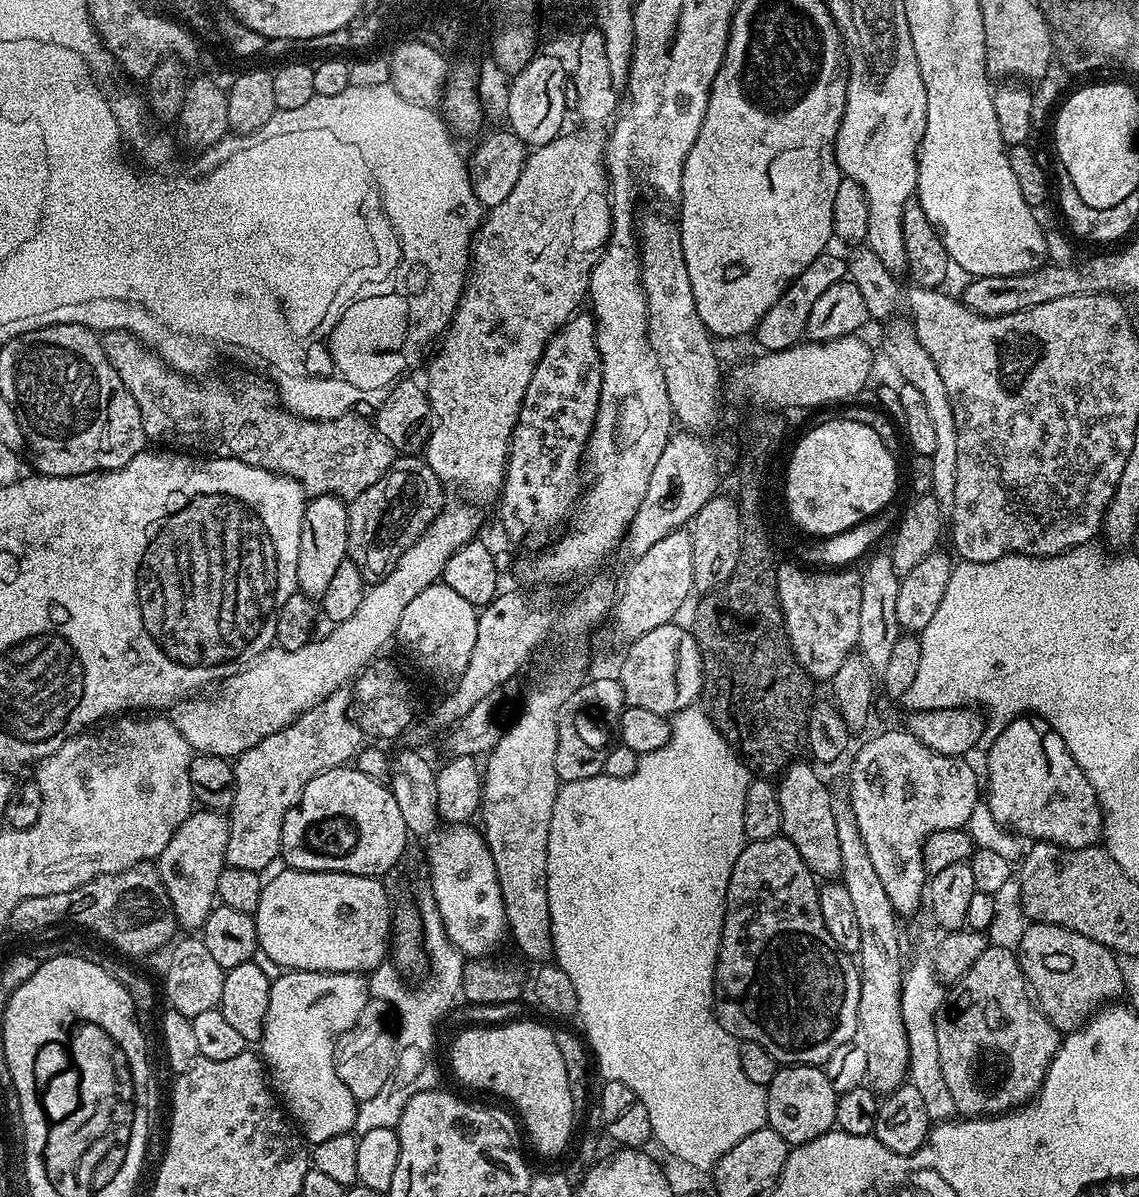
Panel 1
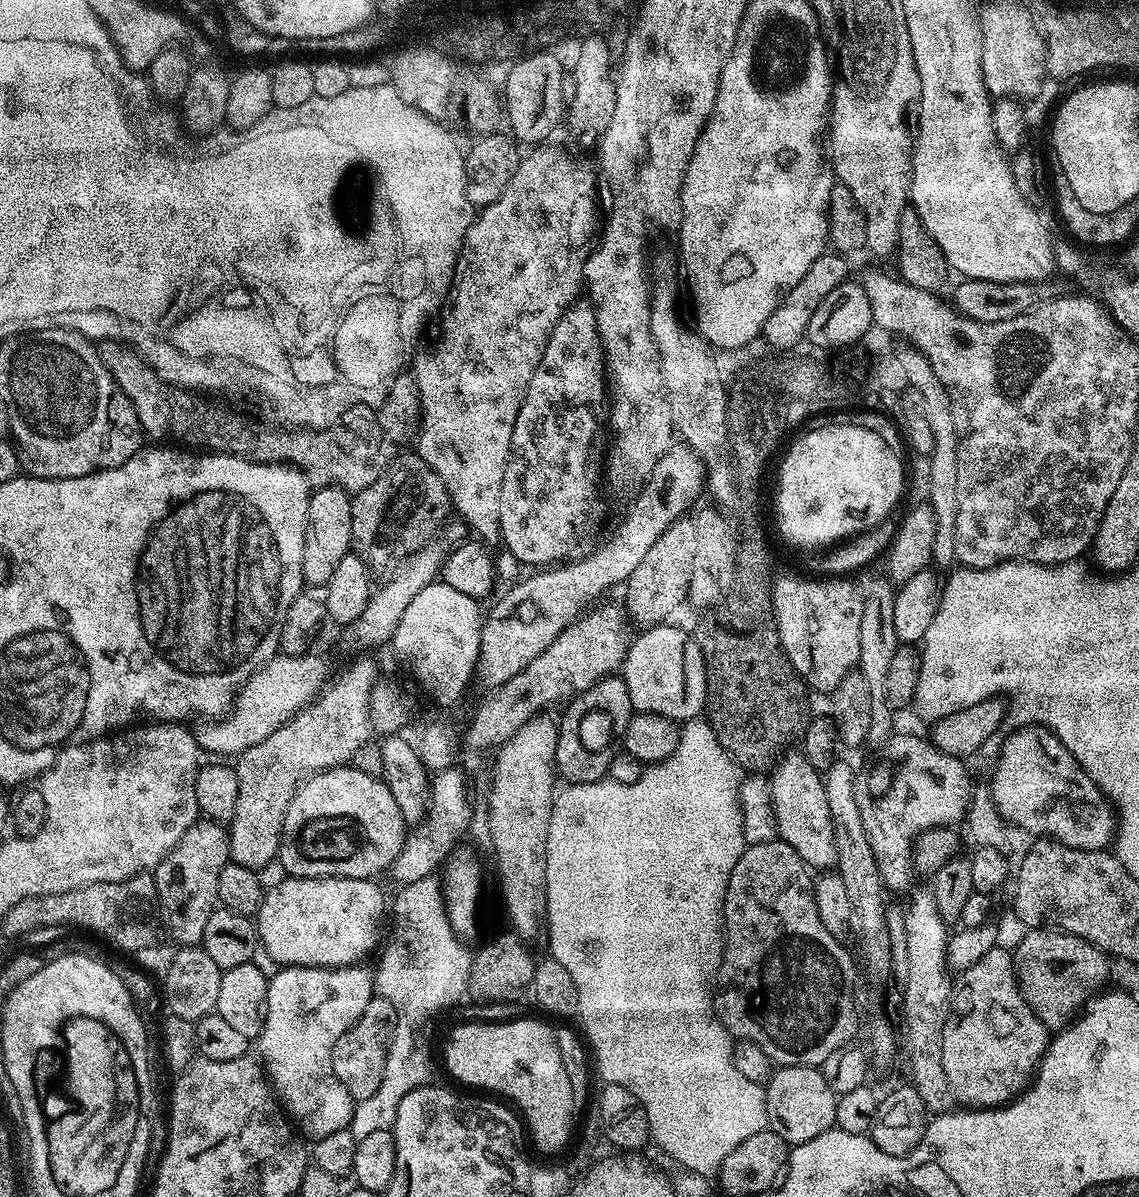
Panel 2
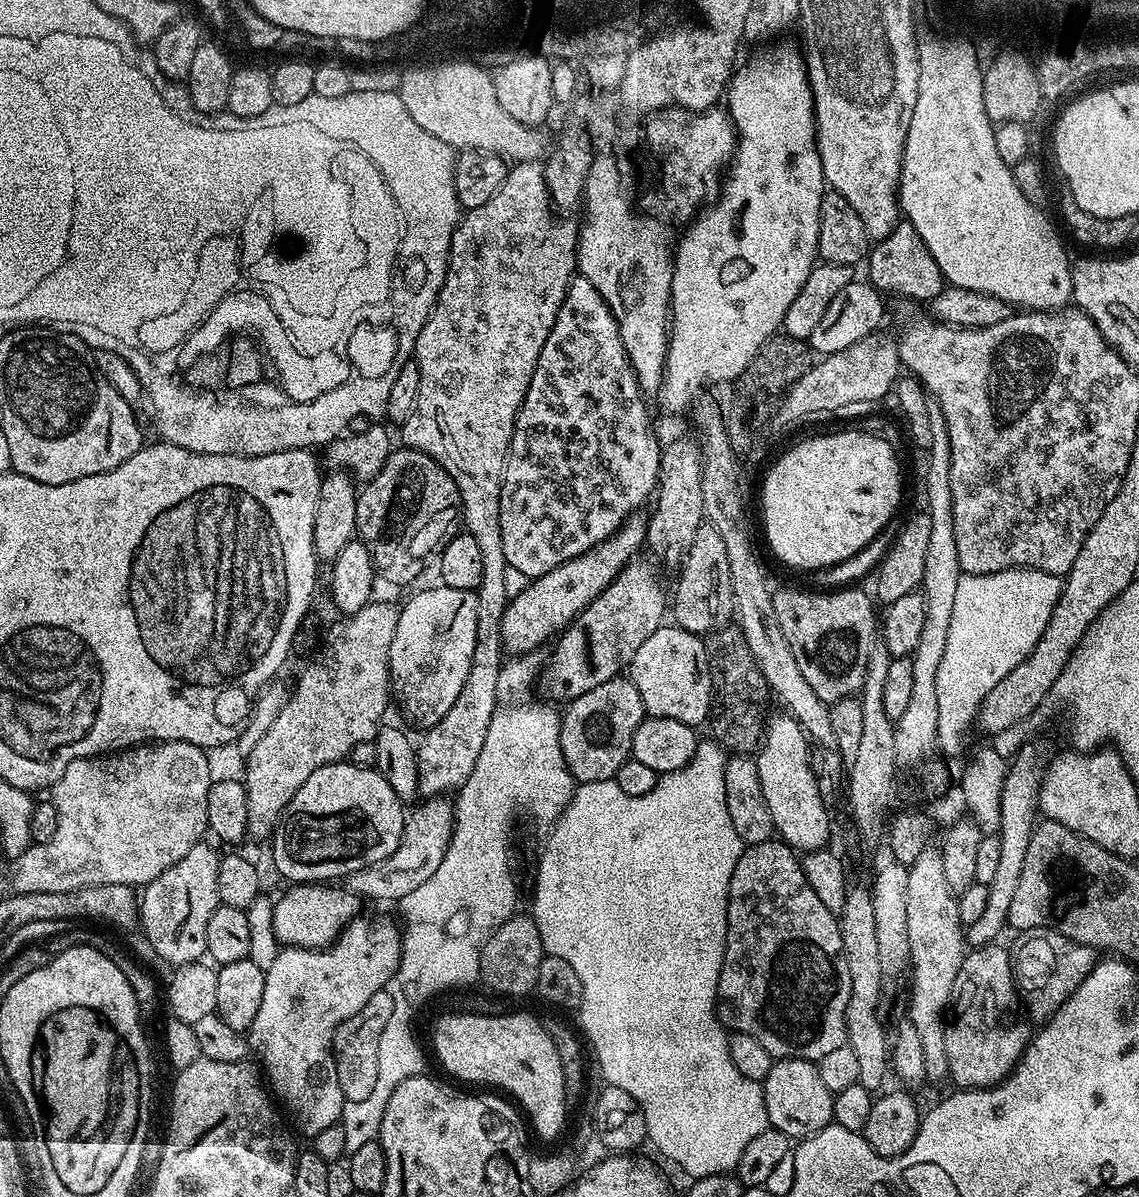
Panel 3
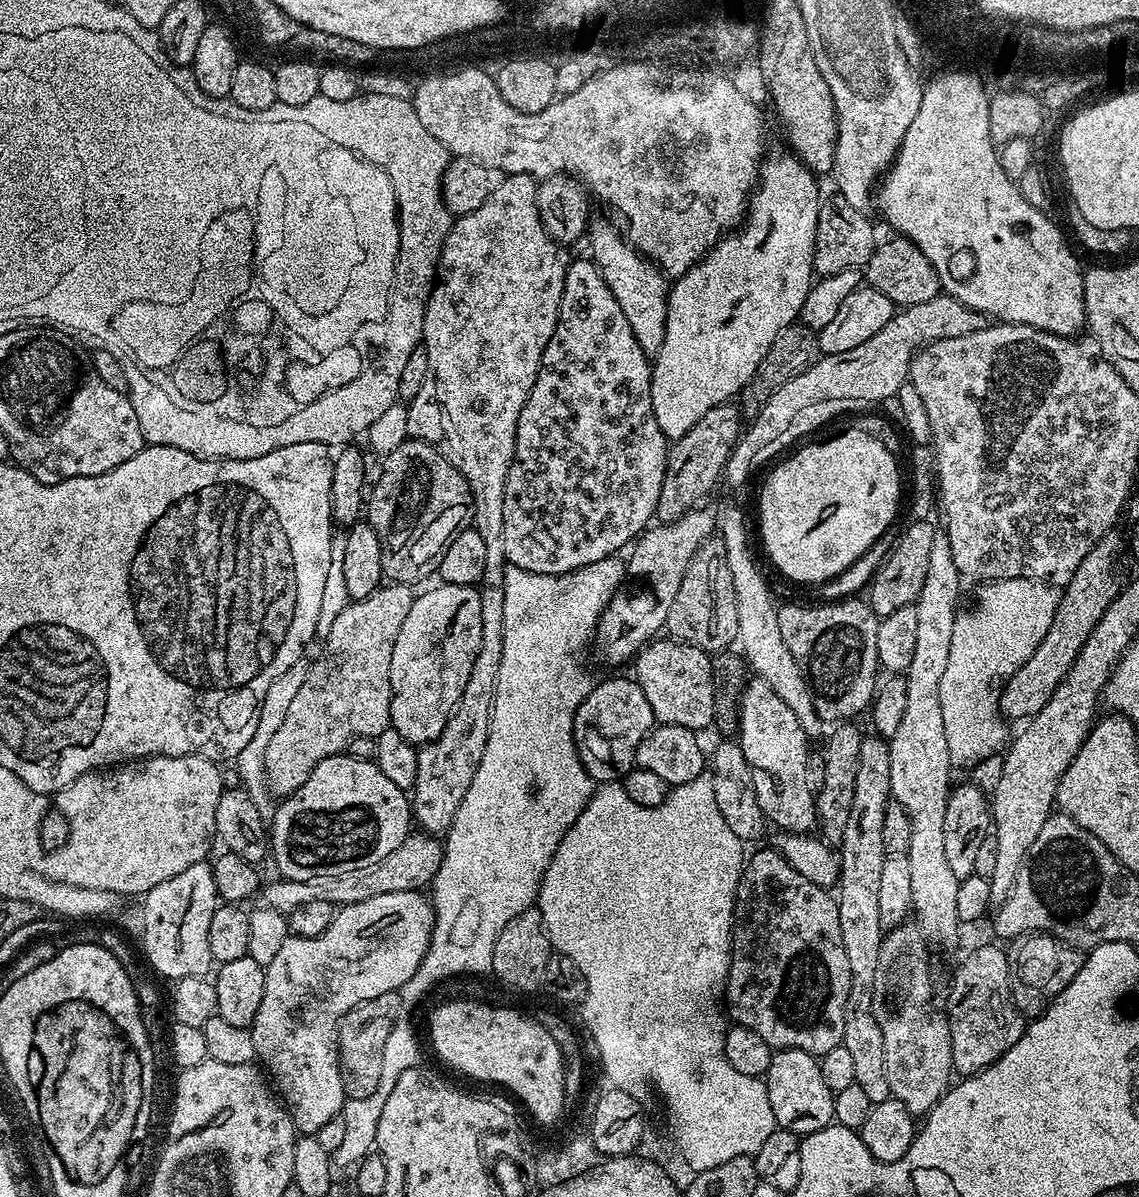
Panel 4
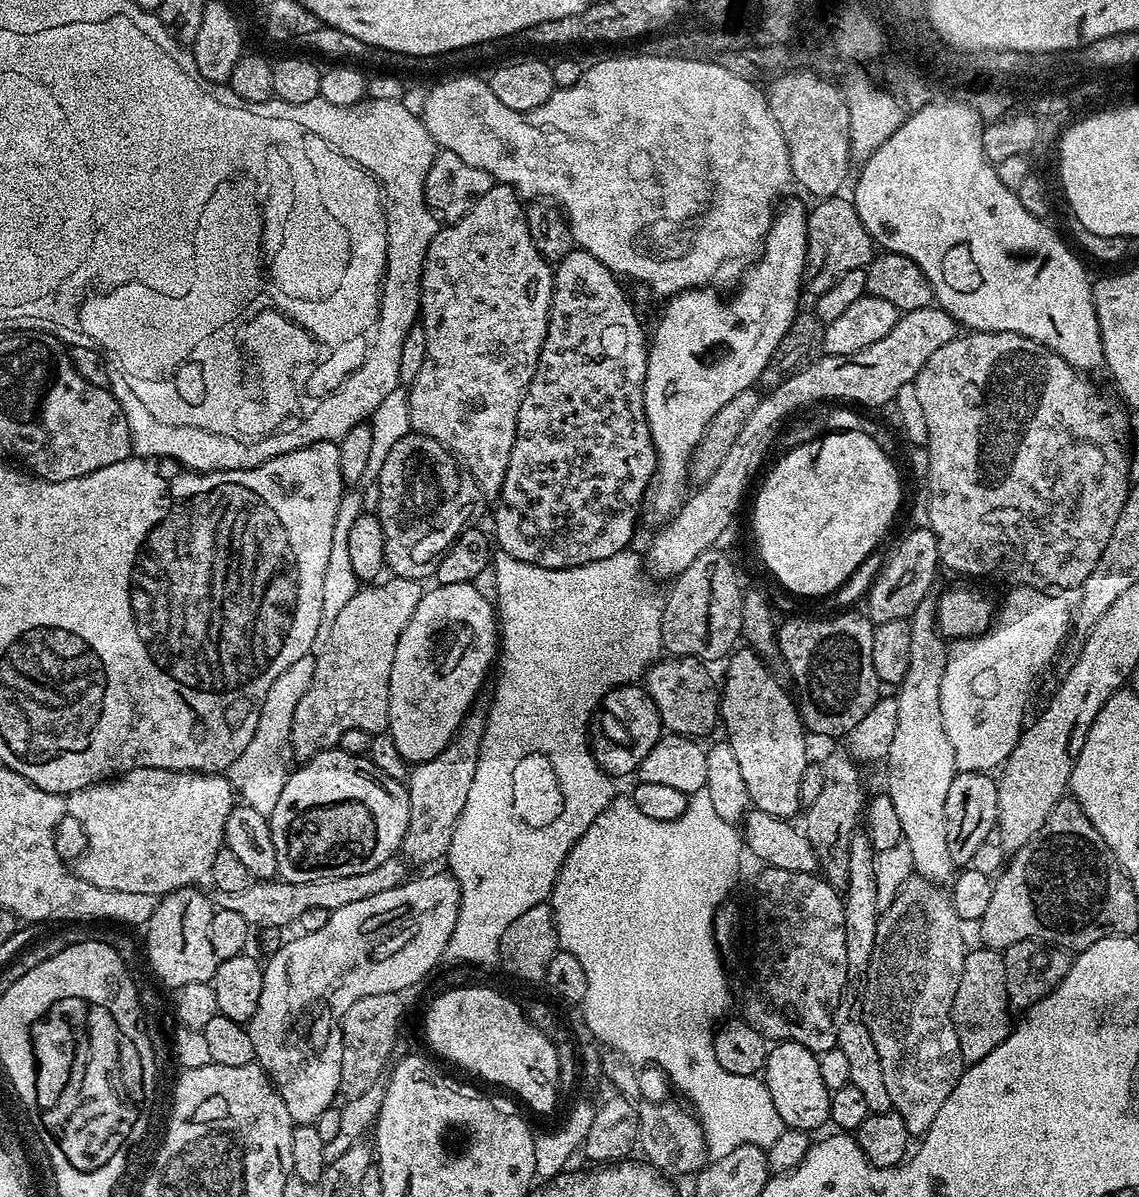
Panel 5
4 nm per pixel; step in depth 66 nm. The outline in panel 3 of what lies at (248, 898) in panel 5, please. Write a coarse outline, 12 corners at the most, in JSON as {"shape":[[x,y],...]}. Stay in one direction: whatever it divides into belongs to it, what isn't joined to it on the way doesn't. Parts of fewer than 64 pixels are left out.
{"shape":[[432,798],[405,819],[398,850],[351,872],[348,891],[398,902],[438,870],[454,804]]}

